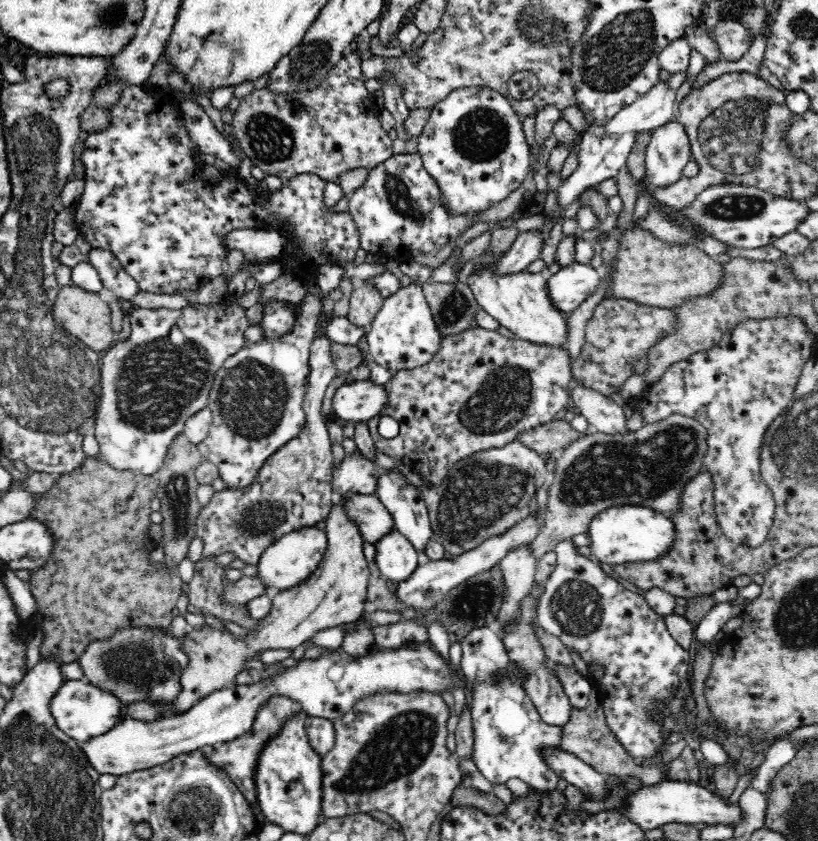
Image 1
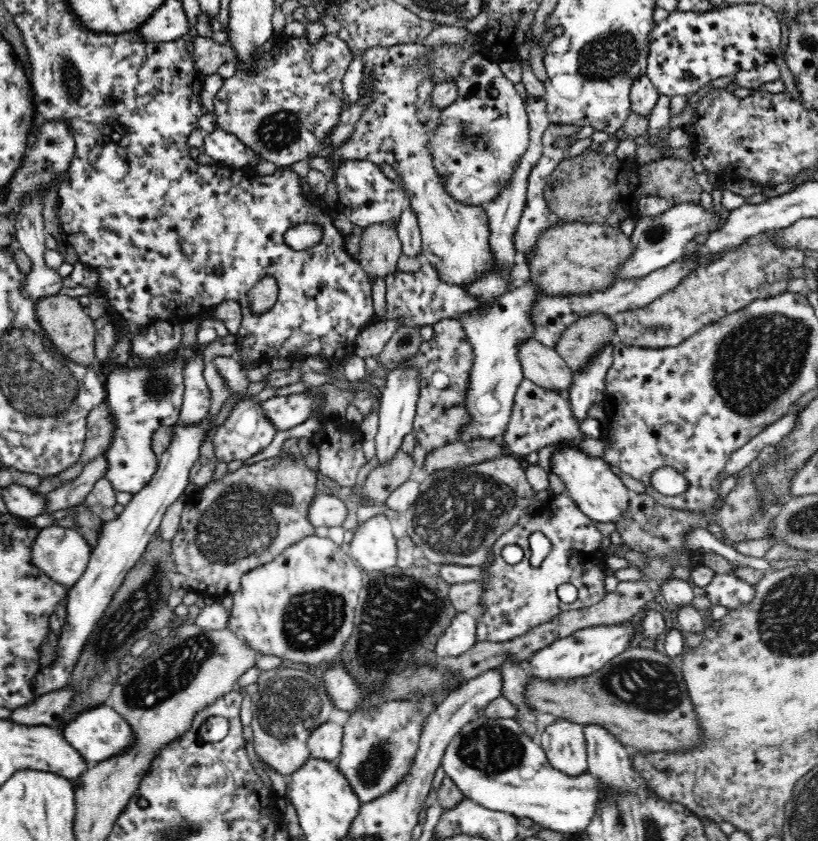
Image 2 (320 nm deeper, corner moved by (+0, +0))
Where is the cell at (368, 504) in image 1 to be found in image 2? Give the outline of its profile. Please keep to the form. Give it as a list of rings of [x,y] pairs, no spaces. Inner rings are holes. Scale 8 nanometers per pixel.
[[[320,493],[308,506],[307,517],[312,527],[341,526],[346,518],[346,506],[336,495]]]

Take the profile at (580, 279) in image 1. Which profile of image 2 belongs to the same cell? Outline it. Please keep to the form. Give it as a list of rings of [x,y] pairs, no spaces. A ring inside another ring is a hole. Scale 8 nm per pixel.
[[[527,281],[520,283],[511,291],[503,294],[495,303],[494,308],[490,308],[486,314],[481,310],[466,313],[460,316],[459,321],[468,337],[468,342],[472,347],[472,366],[468,372],[468,392],[464,396],[464,409],[468,413],[468,424],[462,424],[462,432],[458,441],[479,441],[480,439],[492,440],[502,436],[508,426],[511,412],[513,409],[515,392],[518,390],[520,383],[525,379],[520,361],[518,360],[518,344],[522,340],[533,336],[533,324],[529,318],[532,300],[541,290],[534,283]]]

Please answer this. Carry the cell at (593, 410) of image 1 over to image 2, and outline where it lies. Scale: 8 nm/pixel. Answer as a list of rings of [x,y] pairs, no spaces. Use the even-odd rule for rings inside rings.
[[[533,336],[518,344],[518,360],[525,379],[542,388],[566,390],[572,386],[572,369],[554,347],[546,346]]]

